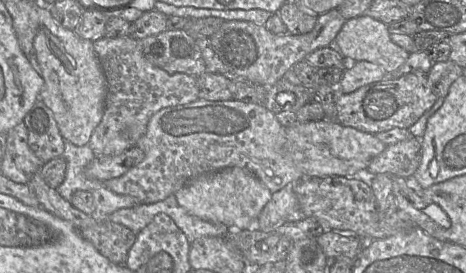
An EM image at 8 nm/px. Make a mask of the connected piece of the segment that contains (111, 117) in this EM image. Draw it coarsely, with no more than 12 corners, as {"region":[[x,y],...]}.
{"region":[[132,36],[93,42],[107,80],[95,157],[135,147],[152,115],[199,99]]}

